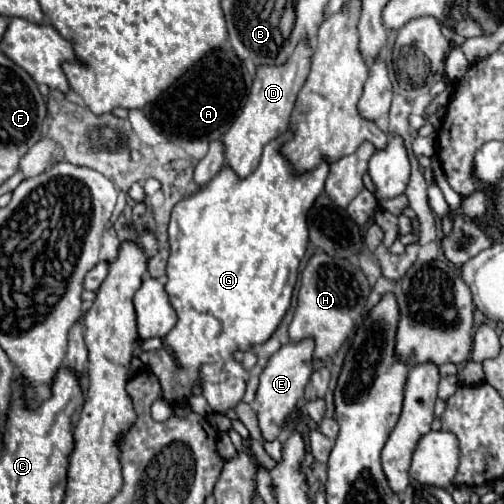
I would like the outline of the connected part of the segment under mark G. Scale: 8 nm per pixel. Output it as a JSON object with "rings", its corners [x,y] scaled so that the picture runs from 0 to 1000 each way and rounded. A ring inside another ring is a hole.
{"rings":[[[569,256],[550,276],[526,288],[518,327],[490,351],[474,351],[458,331],[442,331],[411,371],[395,371],[387,383],[363,391],[339,423],[335,442],[335,486],[339,506],[331,522],[331,581],[343,613],[355,633],[347,649],[331,661],[327,681],[351,700],[359,720],[335,708],[327,692],[312,696],[280,696],[276,712],[315,748],[327,792],[339,804],[359,804],[375,792],[375,768],[383,756],[403,760],[403,784],[423,819],[446,819],[454,808],[466,808],[490,760],[490,736],[462,712],[466,692],[490,696],[494,688],[522,681],[538,669],[538,661],[558,641],[565,617],[573,613],[581,569],[589,562],[589,530],[597,510],[605,506],[605,490],[613,478],[609,466],[609,423],[621,411],[625,395],[641,383],[645,355],[653,347],[653,323],[641,315],[621,339],[589,343],[581,323],[558,304],[565,280],[581,272],[581,260]],[[391,609],[391,633],[363,633],[363,613]]]}

